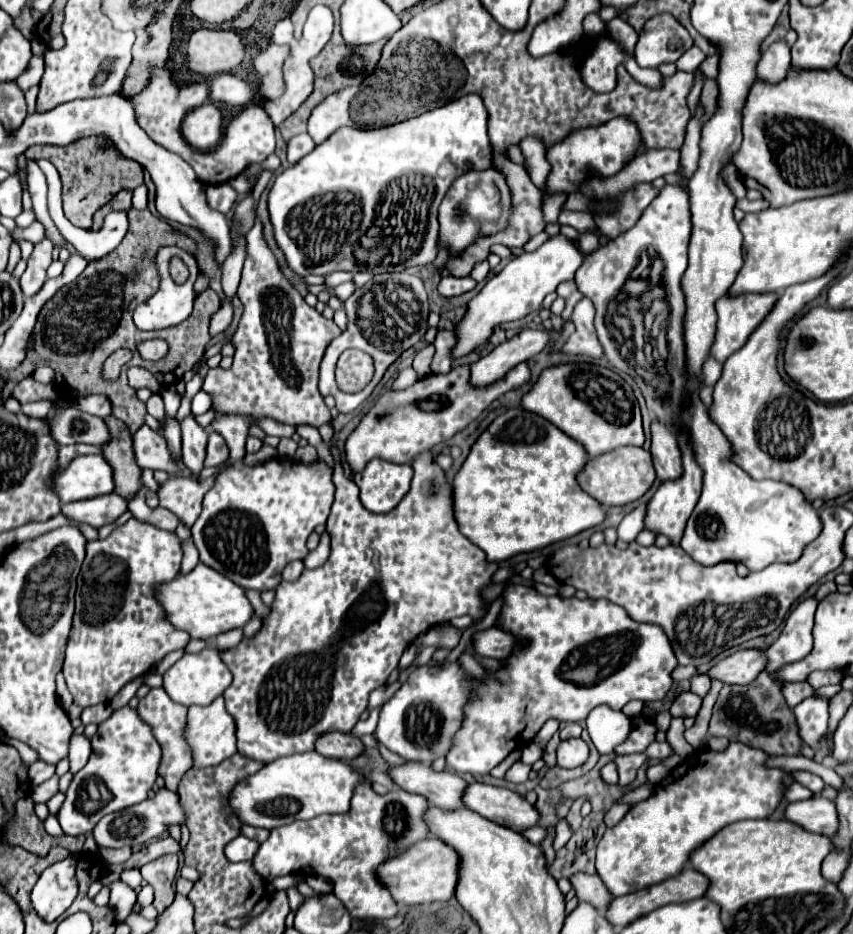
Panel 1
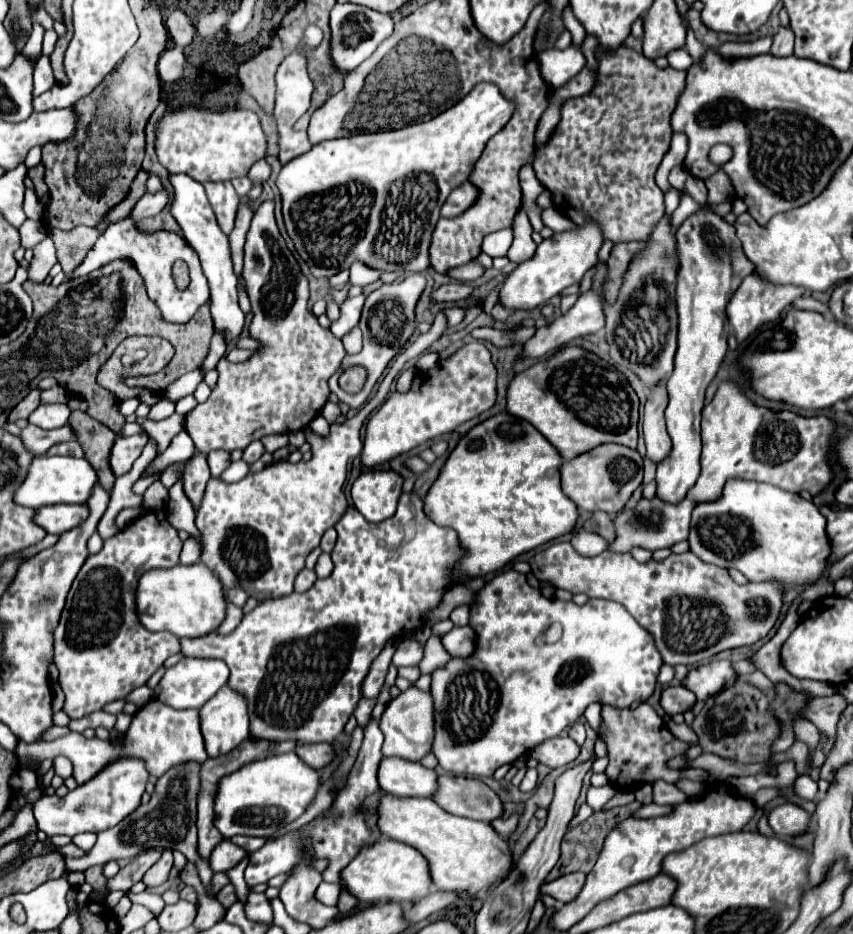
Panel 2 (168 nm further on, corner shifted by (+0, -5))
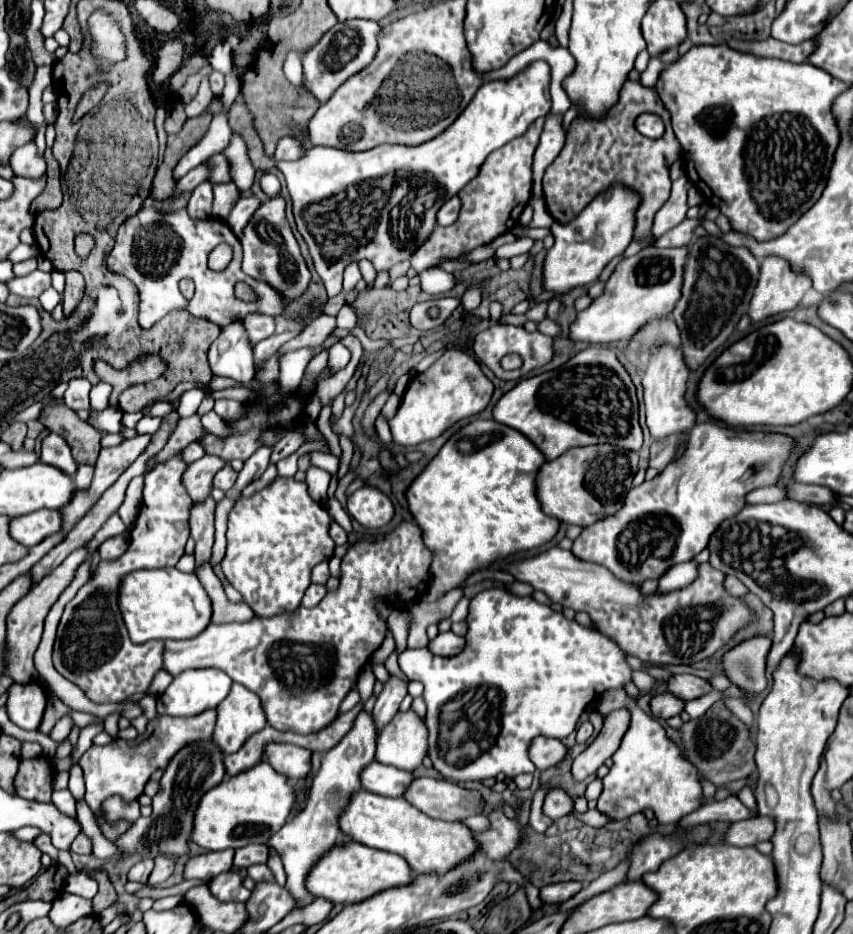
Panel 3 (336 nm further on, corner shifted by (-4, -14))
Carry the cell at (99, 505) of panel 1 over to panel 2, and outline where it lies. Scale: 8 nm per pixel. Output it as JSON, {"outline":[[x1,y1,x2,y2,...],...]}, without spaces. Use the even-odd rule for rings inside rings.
{"outline":[[43,506,35,514,35,522,47,530,47,534,61,534,67,532,79,524,83,524,89,518,89,508,83,506]]}

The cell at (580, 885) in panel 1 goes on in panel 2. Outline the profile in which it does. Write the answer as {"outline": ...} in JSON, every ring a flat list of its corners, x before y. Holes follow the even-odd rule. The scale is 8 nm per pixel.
{"outline":[[575,872,575,874,567,874,563,878,557,878,553,882,543,884,543,894,553,896,561,904,567,904,567,902,571,902,571,900,575,900,579,896,583,884,585,884,585,874]]}

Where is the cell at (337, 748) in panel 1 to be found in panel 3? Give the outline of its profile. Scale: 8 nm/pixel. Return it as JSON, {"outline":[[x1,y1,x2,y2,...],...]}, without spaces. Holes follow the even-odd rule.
{"outline":[[267,743,261,761,265,759,271,767,275,767,275,771,288,778,291,786,305,780,307,771,311,769,311,753,291,743]]}

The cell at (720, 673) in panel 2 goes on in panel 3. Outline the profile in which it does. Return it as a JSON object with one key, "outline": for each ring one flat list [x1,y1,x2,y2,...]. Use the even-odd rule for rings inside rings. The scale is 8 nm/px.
{"outline":[[673,675,667,681,667,691,673,693,675,697,687,701,687,699,697,699,705,693,709,693,713,687,709,685,709,681,695,677,695,675]]}

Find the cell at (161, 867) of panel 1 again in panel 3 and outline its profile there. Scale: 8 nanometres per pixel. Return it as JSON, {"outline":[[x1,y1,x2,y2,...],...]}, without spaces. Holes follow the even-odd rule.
{"outline":[[163,855,155,857,155,867,153,867,153,873,149,875,149,885,155,887,155,885,163,883,163,881,173,873,173,867,175,867,173,859,163,857]]}

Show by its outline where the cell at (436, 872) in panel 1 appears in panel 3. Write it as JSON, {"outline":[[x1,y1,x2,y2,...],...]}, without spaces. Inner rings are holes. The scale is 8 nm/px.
{"outline":[[343,841,335,843,335,847,321,855,319,861,311,867,311,871,305,877,305,889,307,893,323,897,331,903,357,903,359,899,367,899,387,887,397,887,399,883,409,881,411,869,407,867,407,861,403,857,371,849,355,841]]}

